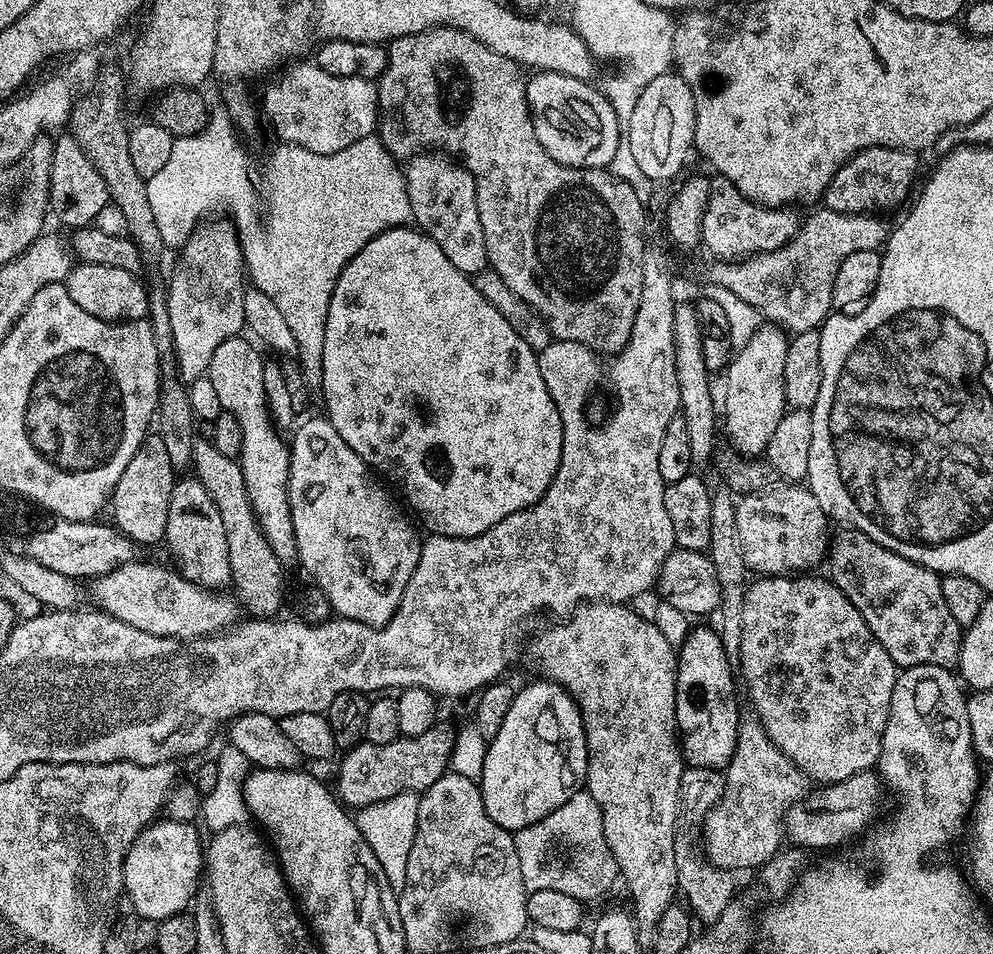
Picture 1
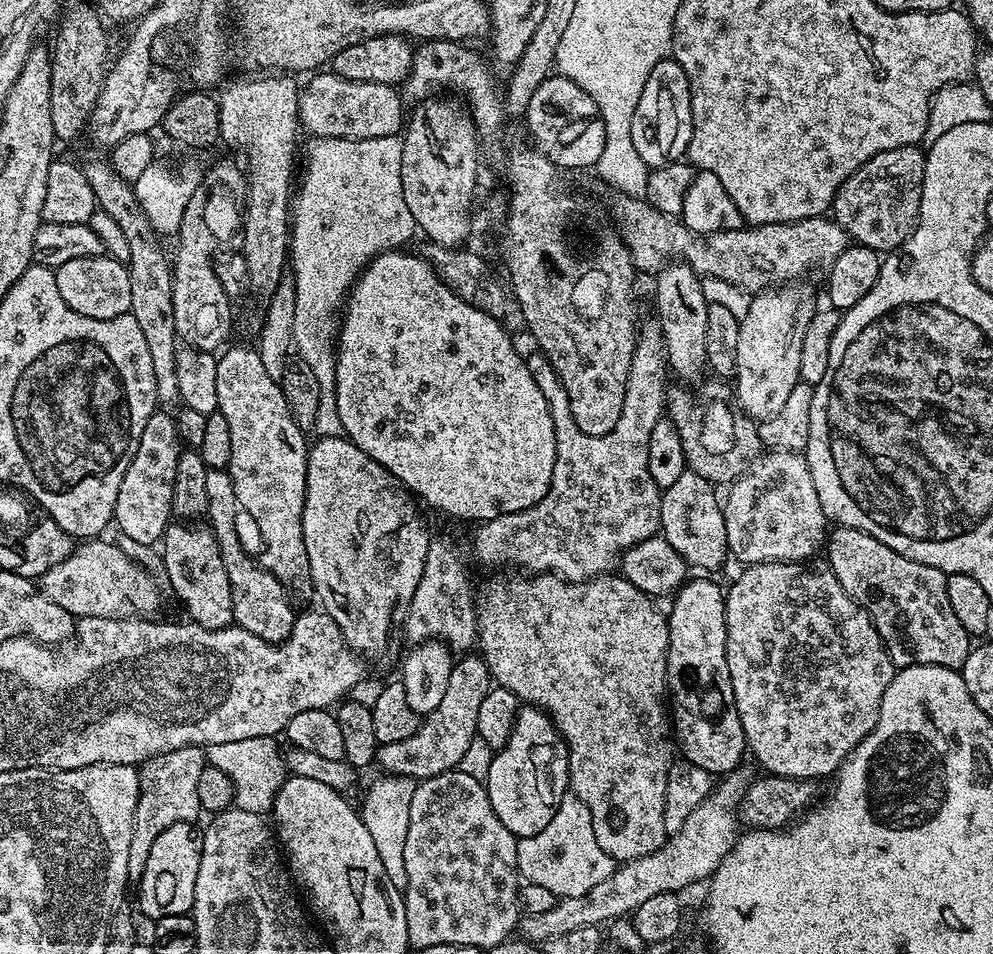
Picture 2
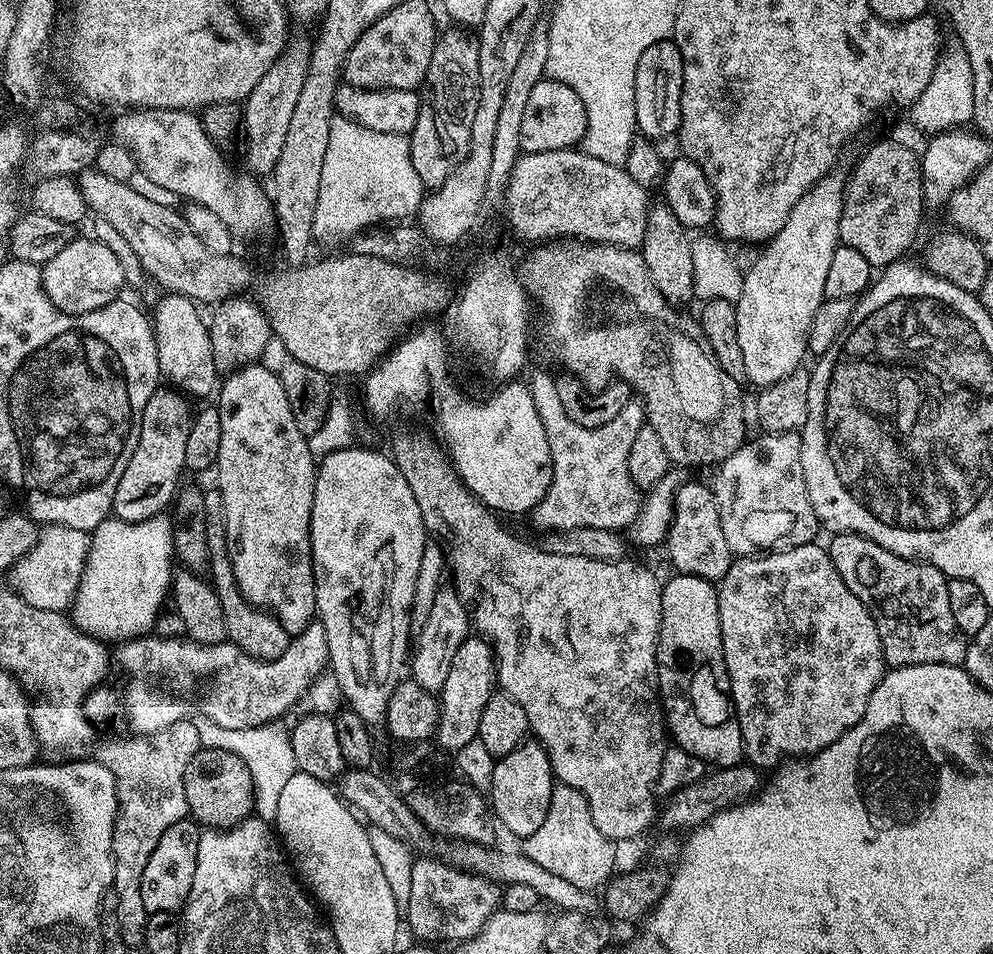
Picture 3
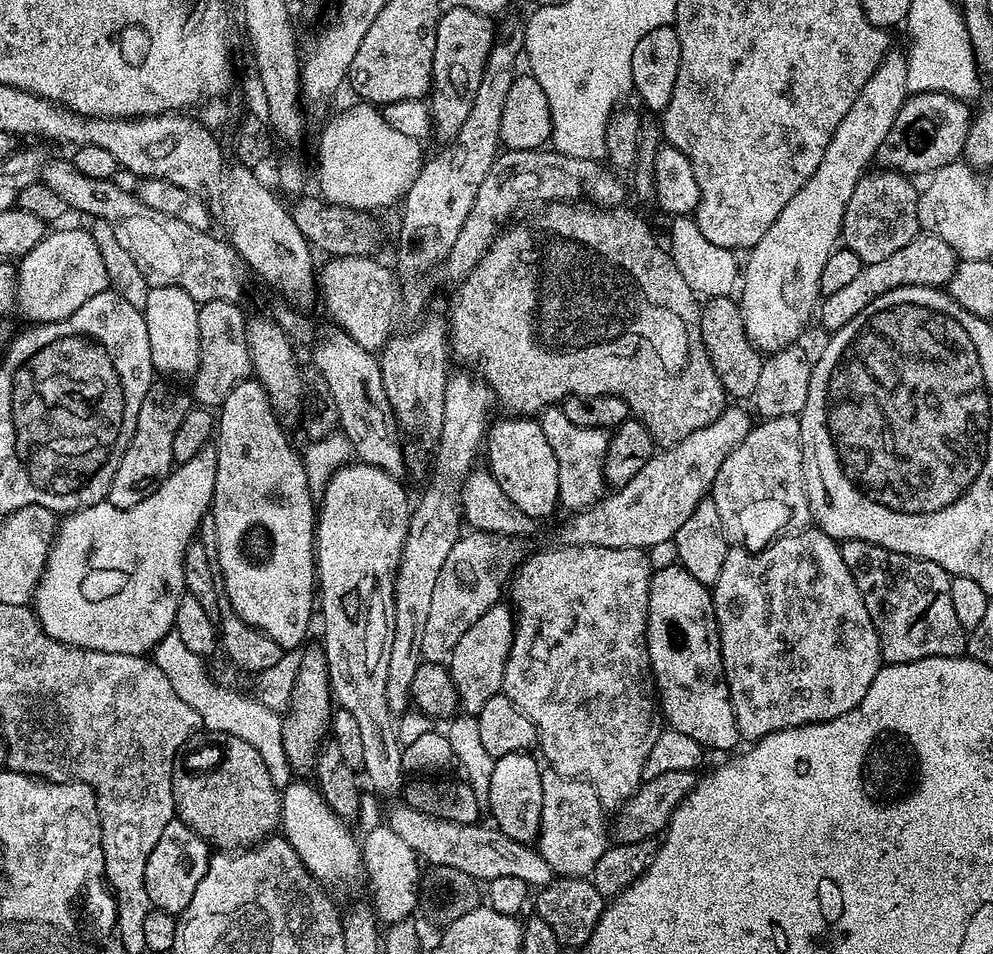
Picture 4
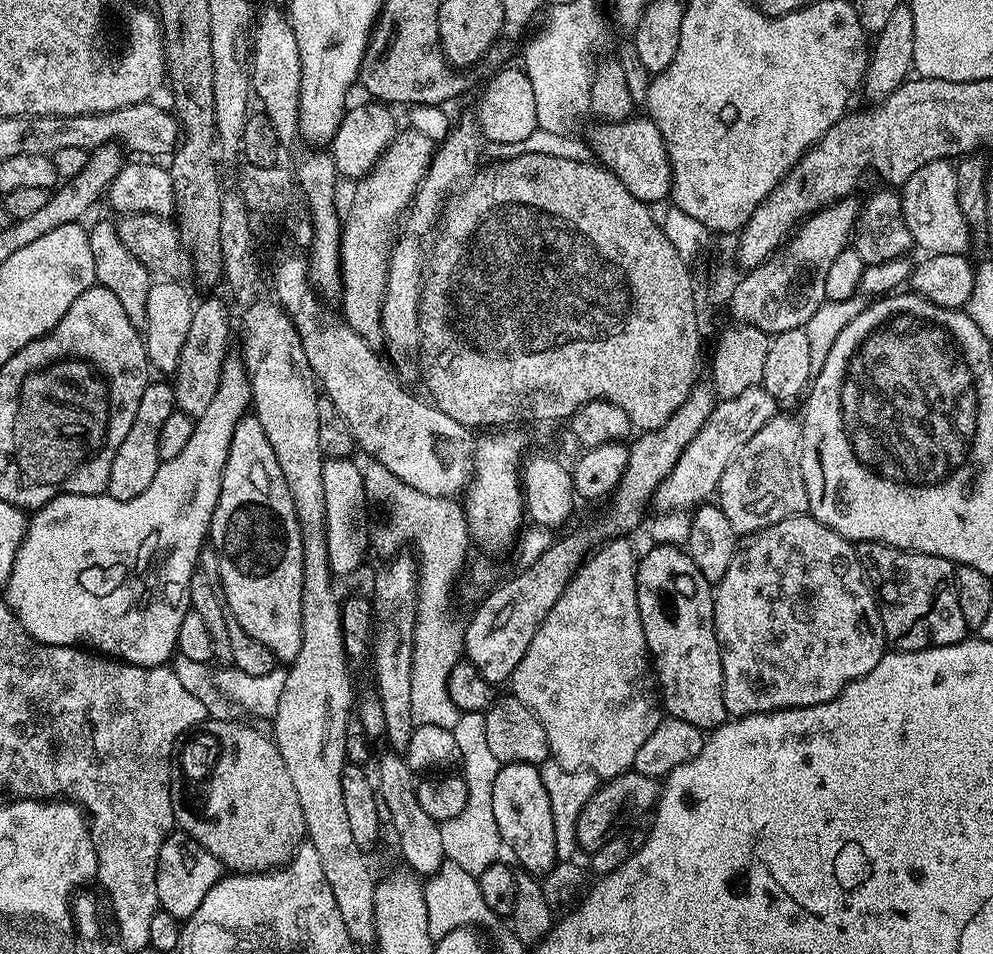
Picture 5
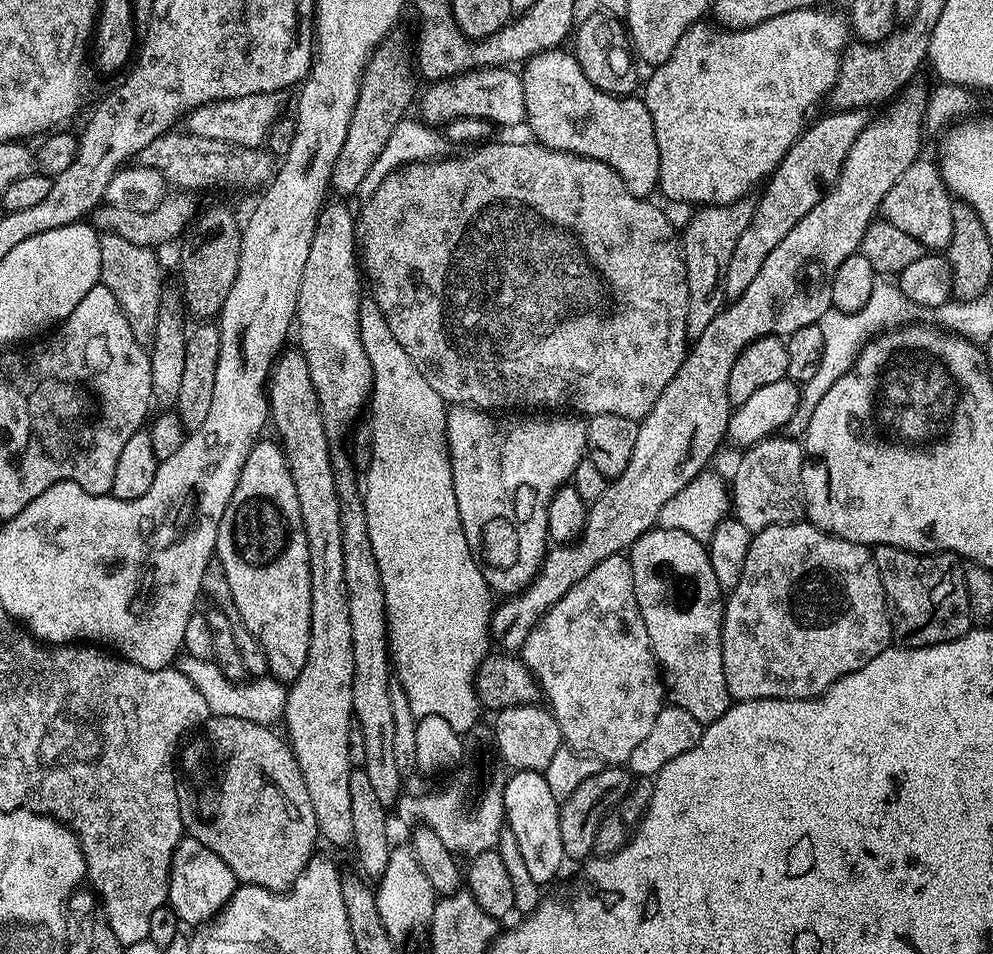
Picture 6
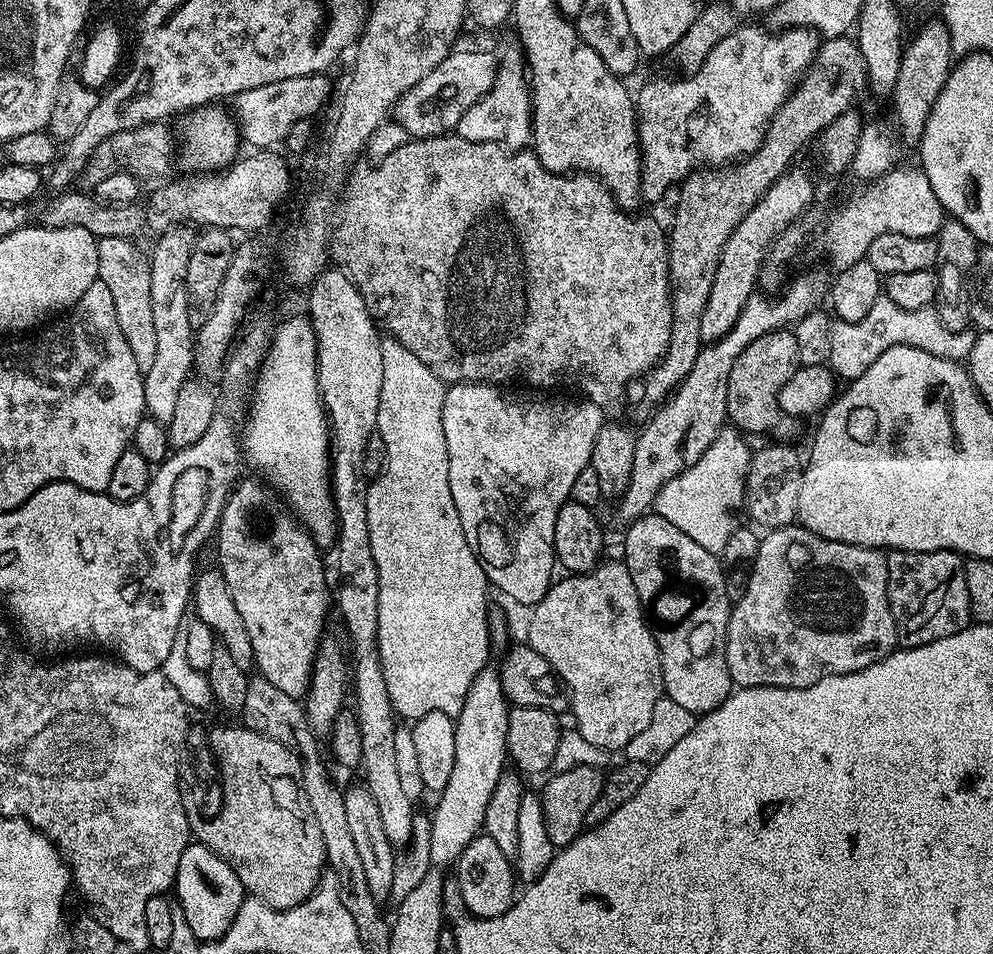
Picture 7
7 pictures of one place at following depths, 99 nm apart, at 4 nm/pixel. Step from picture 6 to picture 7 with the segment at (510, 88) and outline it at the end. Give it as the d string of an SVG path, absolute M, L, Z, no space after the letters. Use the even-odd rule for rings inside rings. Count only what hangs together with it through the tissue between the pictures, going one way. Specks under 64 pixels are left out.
M453 50L447 59L438 62L418 86L410 86L394 109L394 120L401 124L409 137L442 136L458 126L458 118L480 101L494 86L498 60L488 52L459 52Z

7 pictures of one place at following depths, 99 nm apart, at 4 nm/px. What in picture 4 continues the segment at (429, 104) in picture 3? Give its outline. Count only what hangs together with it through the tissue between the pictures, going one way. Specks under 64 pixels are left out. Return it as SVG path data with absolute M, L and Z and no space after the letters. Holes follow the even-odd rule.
M450 8L439 13L436 21L436 41L434 42L434 54L432 55L432 91L430 93L430 111L432 114L432 123L434 125L435 135L441 136L441 141L447 142L453 140L458 134L458 130L462 128L462 122L466 122L467 115L470 114L470 106L474 106L474 98L478 95L478 82L482 82L482 74L486 70L486 62L488 55L492 49L492 44L496 40L497 25L494 23L493 17L486 13L479 12L474 9L466 8Z

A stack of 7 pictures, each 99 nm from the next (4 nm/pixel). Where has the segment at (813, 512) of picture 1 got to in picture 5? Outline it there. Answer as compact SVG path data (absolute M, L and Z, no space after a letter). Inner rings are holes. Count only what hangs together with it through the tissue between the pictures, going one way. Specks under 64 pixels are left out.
M772 416L726 466L718 489L720 509L738 534L755 534L791 516L808 512L808 495L802 478L803 423L792 416Z

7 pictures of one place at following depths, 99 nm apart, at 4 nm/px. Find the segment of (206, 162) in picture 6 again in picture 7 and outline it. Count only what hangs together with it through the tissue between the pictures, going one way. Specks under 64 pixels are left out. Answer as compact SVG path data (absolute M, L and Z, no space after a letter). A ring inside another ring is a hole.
M164 122L155 124L146 124L142 128L131 128L125 132L114 134L106 138L96 149L94 154L86 162L82 173L83 187L88 190L95 189L96 184L102 182L104 178L110 175L122 174L128 172L137 178L143 176L164 176L172 168L172 160L178 156L178 140L168 129L169 125Z

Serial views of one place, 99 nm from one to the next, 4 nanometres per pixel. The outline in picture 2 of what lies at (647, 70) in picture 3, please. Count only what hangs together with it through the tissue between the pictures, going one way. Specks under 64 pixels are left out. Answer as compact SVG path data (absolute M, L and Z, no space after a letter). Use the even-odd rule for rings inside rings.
M665 58L650 70L650 78L646 78L646 86L642 86L642 98L638 98L638 110L634 110L634 150L638 150L649 169L662 168L687 153L691 133L692 103L686 70L682 70L675 58Z

